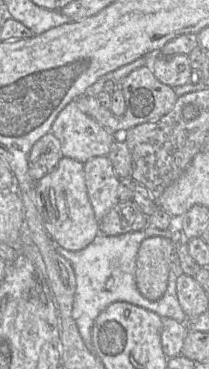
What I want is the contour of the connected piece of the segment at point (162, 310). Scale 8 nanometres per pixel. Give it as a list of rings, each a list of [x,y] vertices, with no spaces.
[[[173,219],[173,226],[167,230],[160,230],[152,225],[140,231],[129,232],[117,236],[99,234],[86,248],[80,251],[68,251],[54,242],[54,248],[58,254],[67,259],[74,271],[76,279],[75,297],[72,307],[72,318],[74,319],[81,338],[91,353],[95,353],[92,342],[92,327],[96,318],[110,304],[114,302],[127,302],[148,311],[154,312],[162,318],[172,318],[177,322],[187,320],[183,312],[176,292],[175,264],[180,264],[179,260],[171,255],[171,268],[168,276],[168,285],[165,294],[157,301],[146,299],[138,291],[135,283],[136,257],[141,243],[150,237],[165,237],[177,239],[180,235],[178,223]]]

